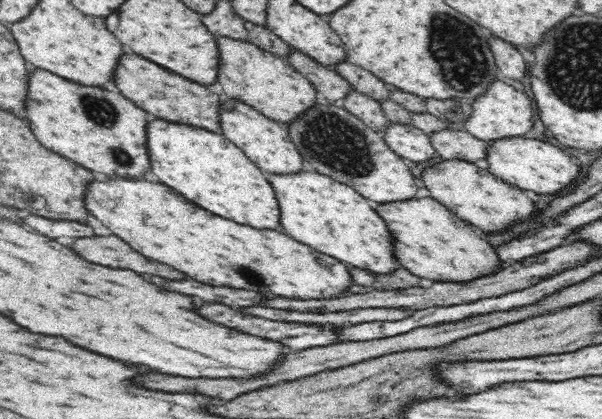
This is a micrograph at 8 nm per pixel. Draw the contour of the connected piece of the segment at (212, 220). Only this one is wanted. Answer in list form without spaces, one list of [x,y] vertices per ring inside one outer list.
[[[96,177],[90,181],[84,193],[84,208],[99,219],[114,235],[124,239],[144,257],[166,263],[192,279],[218,287],[236,287],[260,293],[274,293],[282,298],[328,299],[343,295],[354,282],[350,278],[347,264],[329,255],[313,250],[309,245],[276,229],[256,229],[231,219],[220,217],[202,209],[186,199],[172,187],[162,182],[145,179],[124,179],[122,177]]]

